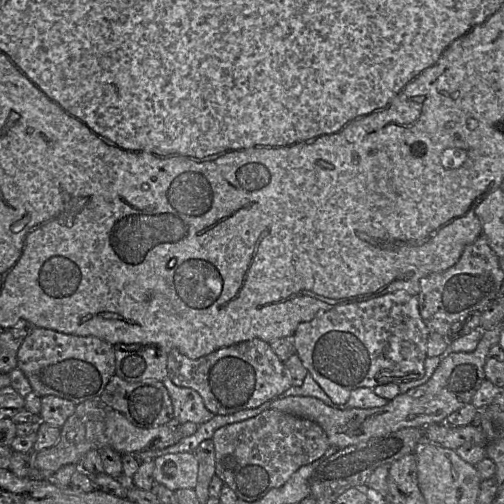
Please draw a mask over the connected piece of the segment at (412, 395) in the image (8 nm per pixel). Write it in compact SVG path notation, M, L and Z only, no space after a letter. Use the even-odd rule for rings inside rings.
M502 325L482 332L473 352L447 352L431 378L424 384L401 393L381 407L338 410L331 408L315 397L278 397L269 404L269 409L306 418L317 423L327 435L331 449L343 449L368 440L383 437L403 428L423 428L430 424L445 423L451 413L471 400L485 379L484 365L489 350L498 345Z

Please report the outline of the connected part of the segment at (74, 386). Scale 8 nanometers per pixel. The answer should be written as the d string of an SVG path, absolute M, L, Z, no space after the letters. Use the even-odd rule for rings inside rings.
M35 327L18 350L17 368L24 373L38 396L57 396L78 405L87 400L99 400L115 375L114 349L97 337L75 336Z

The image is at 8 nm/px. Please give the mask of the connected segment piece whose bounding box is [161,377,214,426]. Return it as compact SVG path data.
M167 377L161 382L171 399L174 414L173 420L176 423L193 422L199 426L214 417L214 414L205 408L201 396L195 390L178 387Z

